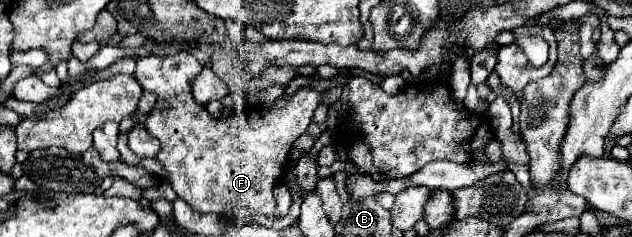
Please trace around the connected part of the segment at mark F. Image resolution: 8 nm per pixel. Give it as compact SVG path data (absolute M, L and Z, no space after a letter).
M187 52L167 56L167 58L147 56L147 58L137 60L135 76L139 84L143 86L143 90L155 92L159 98L157 108L145 120L145 128L161 144L161 150L155 156L155 160L165 170L163 178L173 186L177 196L185 200L199 214L219 214L229 220L241 220L253 214L279 218L275 210L273 186L283 174L283 166L289 156L291 144L295 142L295 138L299 138L307 130L315 108L321 104L321 92L313 88L297 88L295 94L281 96L265 106L247 110L245 114L235 114L229 118L213 118L205 110L205 106L193 100L193 94L191 94L191 80L201 70L203 70L203 62L199 62L193 54L187 54Z

